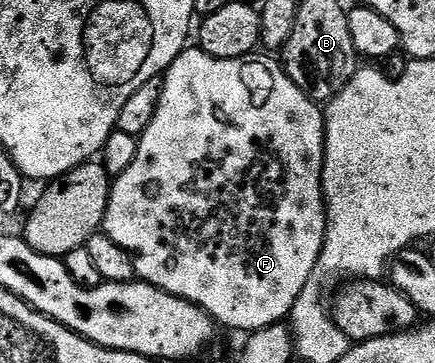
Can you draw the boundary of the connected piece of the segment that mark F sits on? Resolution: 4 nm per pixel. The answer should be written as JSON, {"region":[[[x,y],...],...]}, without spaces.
{"region":[[[188,47],[177,55],[177,59],[173,59],[173,63],[167,68],[167,72],[162,74],[163,90],[161,91],[161,103],[157,107],[157,115],[153,115],[153,123],[149,123],[149,127],[143,132],[142,137],[138,138],[139,150],[135,156],[135,162],[120,177],[114,178],[109,207],[102,228],[102,232],[113,239],[113,243],[120,245],[126,253],[130,253],[135,258],[135,275],[138,280],[146,281],[148,285],[157,287],[166,293],[172,293],[175,297],[180,297],[182,301],[193,303],[198,309],[206,311],[211,320],[218,323],[222,328],[224,325],[227,329],[240,329],[243,335],[253,334],[258,329],[264,329],[270,325],[278,325],[290,318],[293,303],[297,303],[297,295],[301,295],[301,291],[305,291],[305,283],[309,283],[309,279],[317,267],[319,257],[323,253],[323,244],[327,234],[327,203],[323,199],[323,162],[327,155],[327,126],[325,124],[324,110],[295,86],[293,79],[287,77],[287,71],[282,64],[276,58],[275,61],[271,58],[274,56],[259,56],[248,55],[237,59],[217,59],[201,48]]]}

